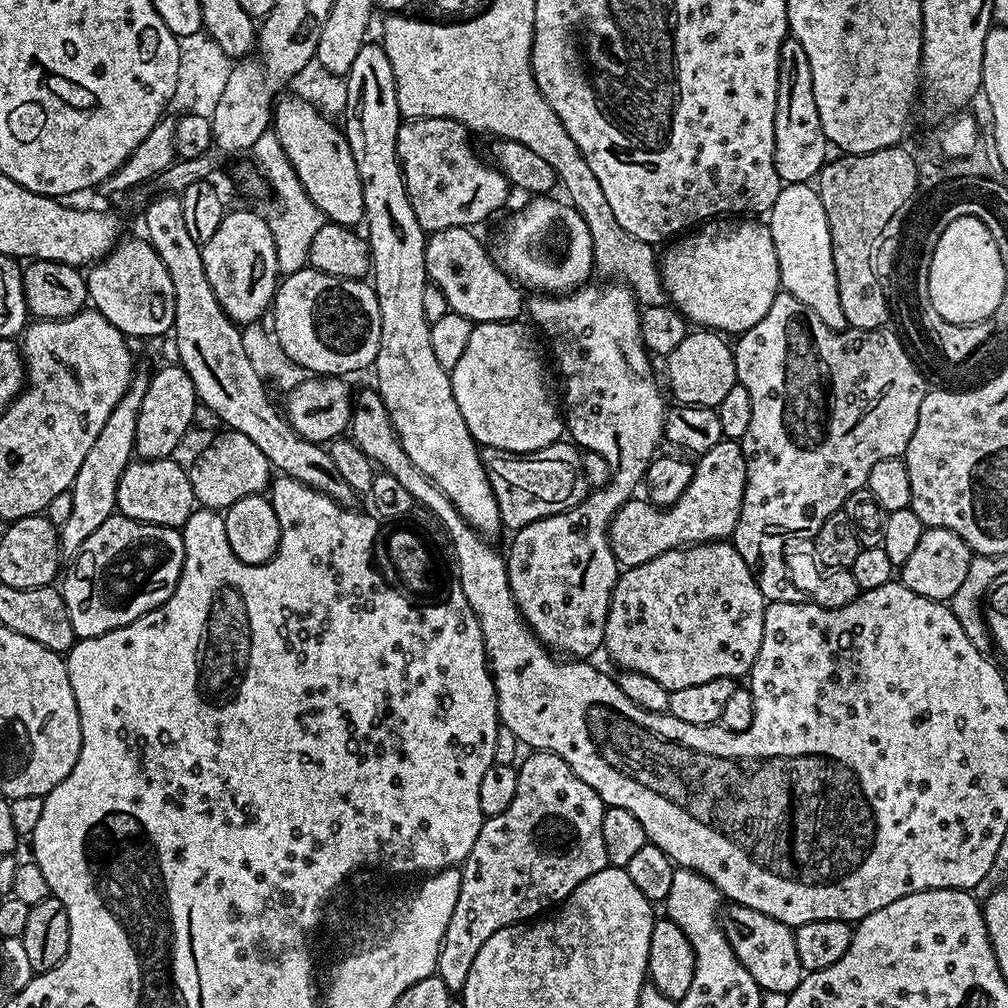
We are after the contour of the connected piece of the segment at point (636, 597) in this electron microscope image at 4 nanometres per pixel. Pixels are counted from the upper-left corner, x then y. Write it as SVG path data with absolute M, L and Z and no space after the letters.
M712 540L708 544L690 544L686 548L675 548L658 554L658 558L650 558L650 562L642 562L642 566L634 566L621 571L619 578L616 579L610 610L606 618L603 651L608 652L609 658L617 664L617 669L646 674L646 678L654 678L654 682L662 682L662 686L666 686L669 692L682 690L686 686L698 686L701 682L710 682L710 678L747 677L751 673L752 664L758 658L758 650L762 646L765 607L764 595L762 590L758 590L758 582L754 582L754 574L750 574L750 566L742 562L742 554L738 554L738 550L731 542Z

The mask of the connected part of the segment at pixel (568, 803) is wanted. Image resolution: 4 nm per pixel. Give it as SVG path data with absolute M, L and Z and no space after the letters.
M533 751L519 761L518 790L514 799L502 814L487 817L478 830L474 850L464 859L460 872L460 893L452 904L448 925L442 928L442 946L438 954L435 975L446 982L449 993L463 993L466 974L474 963L474 954L482 950L482 942L498 930L511 924L523 924L547 913L549 909L566 897L590 874L609 867L606 846L602 846L602 814L606 807L604 800L560 756L552 752Z

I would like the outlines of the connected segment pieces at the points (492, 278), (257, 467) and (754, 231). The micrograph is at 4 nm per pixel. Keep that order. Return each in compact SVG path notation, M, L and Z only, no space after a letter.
M451 228L433 232L427 237L426 270L429 281L445 296L449 309L462 314L462 318L472 321L473 325L519 321L526 308L525 297L520 297L521 289L496 265L486 244L484 248L483 242L474 233L472 228Z
M222 432L187 469L197 503L213 511L223 511L240 498L259 495L270 484L272 467L262 450L244 434Z
M716 218L669 243L662 252L660 279L664 281L667 299L685 320L704 330L721 334L739 334L750 330L770 310L774 298L781 291L778 254L767 223L756 218Z

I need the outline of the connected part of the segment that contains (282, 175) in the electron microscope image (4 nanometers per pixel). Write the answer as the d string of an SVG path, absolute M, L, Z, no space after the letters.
M266 134L262 138L258 138L254 149L254 160L270 181L271 187L274 189L274 196L276 192L277 198L280 199L280 213L274 218L271 217L270 223L278 258L278 273L281 277L289 276L302 270L308 264L314 234L318 234L320 227L326 223L326 217L316 209L314 202L304 192L302 182L290 166L286 154L274 134Z

